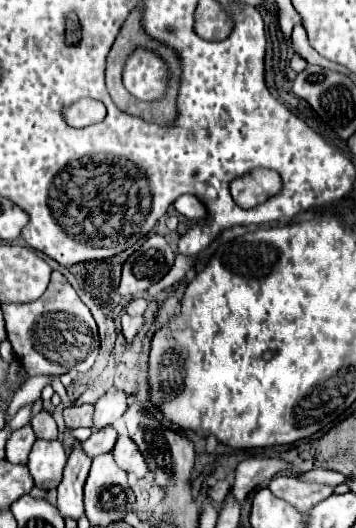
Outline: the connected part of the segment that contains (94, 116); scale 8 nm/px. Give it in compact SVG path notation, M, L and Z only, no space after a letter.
M81 99L81 101L77 101L77 105L71 105L65 111L65 121L71 127L87 127L87 125L103 121L105 115L107 115L107 109L101 101Z

